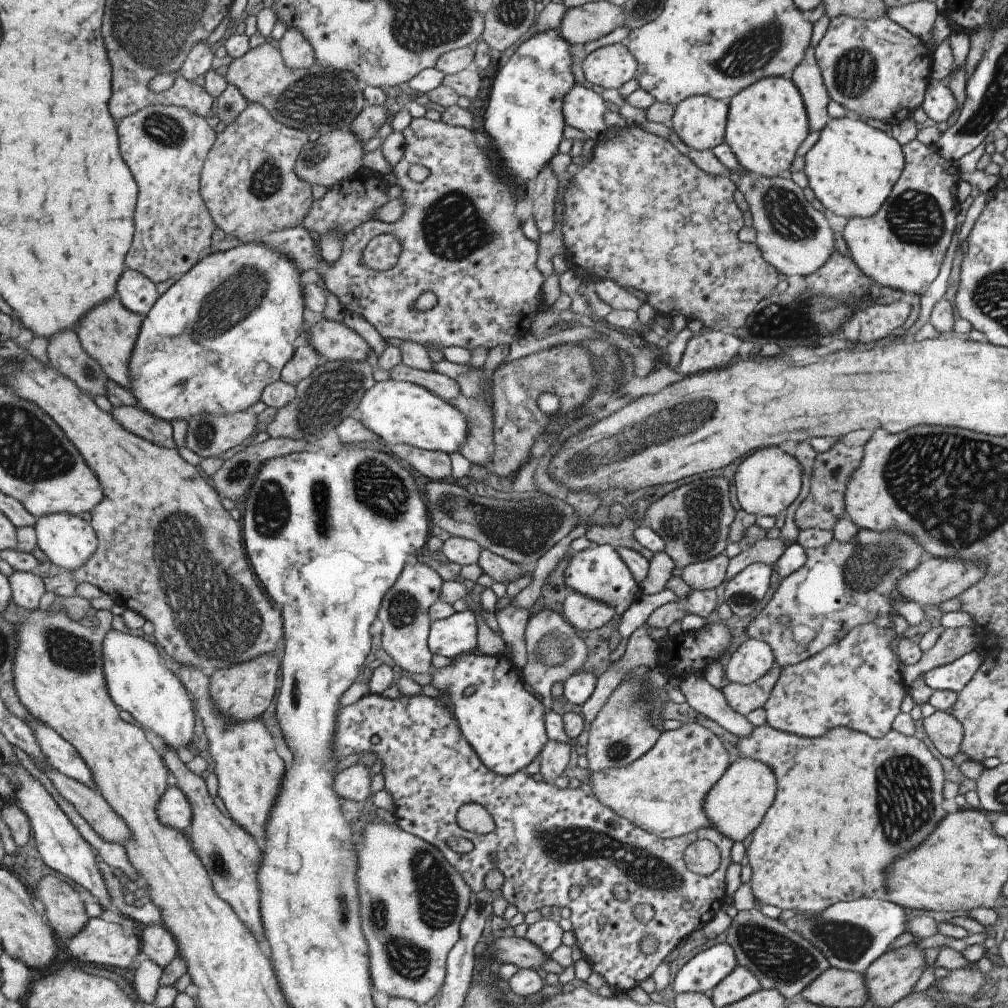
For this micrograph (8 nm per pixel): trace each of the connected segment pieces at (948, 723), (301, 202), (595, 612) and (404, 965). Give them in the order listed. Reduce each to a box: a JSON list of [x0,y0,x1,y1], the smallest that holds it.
[[922,711,962,760],[199,103,312,242],[561,593,615,630],[357,820,470,1004]]

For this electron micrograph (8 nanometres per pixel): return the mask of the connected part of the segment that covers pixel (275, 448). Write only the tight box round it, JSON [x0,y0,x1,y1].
[209,437,307,498]

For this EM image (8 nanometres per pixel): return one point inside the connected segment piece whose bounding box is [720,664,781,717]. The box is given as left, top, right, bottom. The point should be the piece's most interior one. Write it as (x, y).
(742, 699)

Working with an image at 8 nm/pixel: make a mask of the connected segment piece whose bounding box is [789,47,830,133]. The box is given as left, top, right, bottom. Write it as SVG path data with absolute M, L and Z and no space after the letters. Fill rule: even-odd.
M813 48L805 49L801 62L793 69L789 79L801 95L808 118L808 132L818 133L830 119L826 111L830 98L826 93Z

